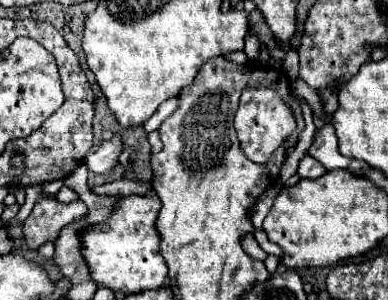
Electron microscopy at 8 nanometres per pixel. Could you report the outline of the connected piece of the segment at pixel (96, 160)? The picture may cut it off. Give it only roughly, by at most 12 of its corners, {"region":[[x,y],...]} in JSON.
{"region":[[106,141],[84,159],[92,173],[108,173],[116,167],[122,143]]}

